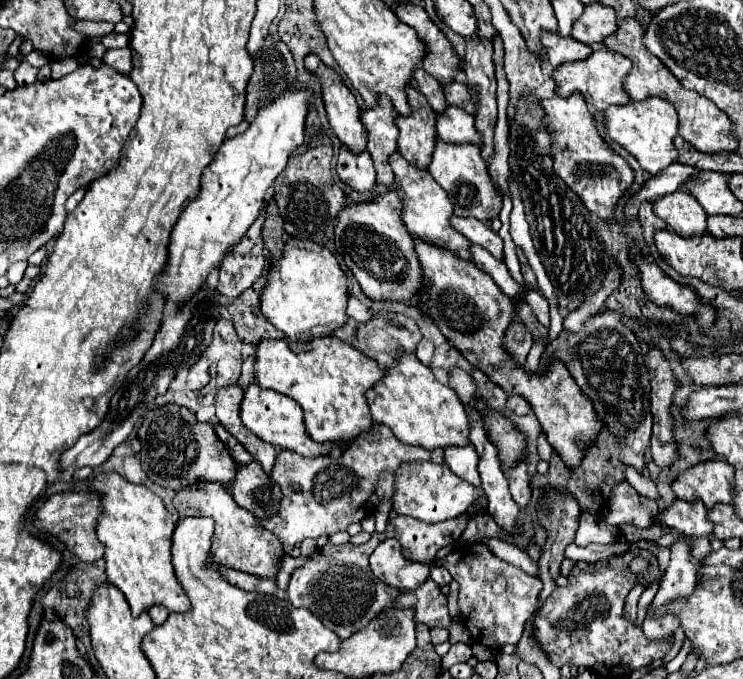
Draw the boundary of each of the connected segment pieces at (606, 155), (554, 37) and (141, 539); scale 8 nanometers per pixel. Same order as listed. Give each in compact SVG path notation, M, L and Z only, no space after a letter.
M572 93L570 97L554 95L552 99L544 99L540 103L546 109L548 127L554 133L552 157L556 175L560 175L566 185L580 195L584 205L594 215L598 215L602 221L612 221L618 201L634 181L634 169L600 137L596 121L586 109L586 101L580 93Z
M542 33L542 45L546 47L546 55L550 65L556 69L564 63L570 61L582 61L588 55L592 55L592 47L572 39L572 37L562 37L558 33Z
M118 473L96 475L90 489L102 495L104 513L98 519L96 533L98 539L106 545L104 559L108 581L124 593L132 615L138 617L154 605L162 605L170 613L190 611L188 595L176 579L170 553L176 525L170 519L162 499L144 485L134 485Z

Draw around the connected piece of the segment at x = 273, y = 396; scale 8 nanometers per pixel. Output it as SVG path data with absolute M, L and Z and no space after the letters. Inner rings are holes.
M252 383L246 391L244 391L244 399L242 399L242 423L254 433L258 435L262 441L276 445L276 447L284 447L284 449L292 449L304 457L316 457L316 455L328 455L330 447L328 443L316 443L308 437L308 433L304 431L304 411L300 409L300 405L296 405L296 401L292 401L290 397L284 397L272 389L260 389L256 383Z

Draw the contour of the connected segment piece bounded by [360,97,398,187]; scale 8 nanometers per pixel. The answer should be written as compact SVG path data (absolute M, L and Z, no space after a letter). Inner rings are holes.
M380 97L380 105L376 109L366 109L360 113L360 119L368 131L368 153L372 155L378 183L386 187L392 187L396 181L396 175L388 165L388 157L396 153L398 141L396 115L398 113L394 111L394 105L388 101L388 97Z

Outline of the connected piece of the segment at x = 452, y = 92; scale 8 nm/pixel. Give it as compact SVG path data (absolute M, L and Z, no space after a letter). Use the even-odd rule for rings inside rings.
M452 83L452 85L446 85L444 87L444 95L446 95L446 101L448 105L456 105L460 109L466 109L466 113L470 115L476 115L476 105L472 105L472 99L468 97L468 89L466 85L462 83Z

